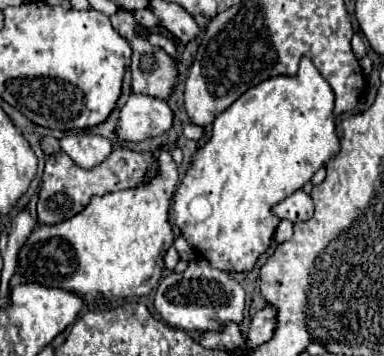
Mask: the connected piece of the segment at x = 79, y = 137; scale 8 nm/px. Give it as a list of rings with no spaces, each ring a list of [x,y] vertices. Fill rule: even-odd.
[[[81,132],[69,134],[61,138],[61,150],[81,168],[95,168],[99,166],[113,150],[113,144],[97,134]]]

